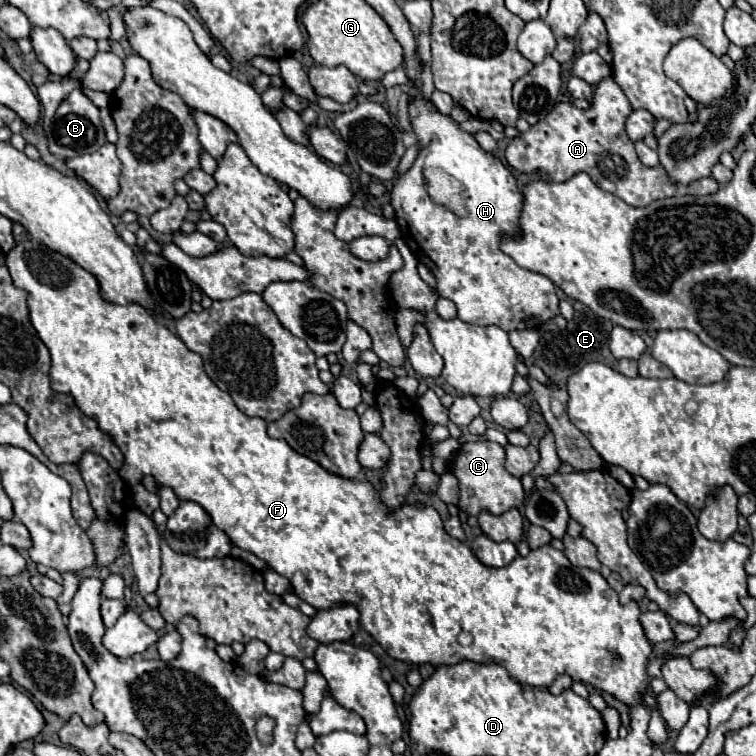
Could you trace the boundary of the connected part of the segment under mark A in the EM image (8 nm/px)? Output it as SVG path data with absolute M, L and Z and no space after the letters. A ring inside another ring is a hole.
M609 76L597 84L587 110L571 102L559 102L543 122L537 122L525 134L511 140L511 146L505 150L507 162L519 172L541 172L551 182L565 182L579 172L587 172L599 188L619 196L631 206L647 206L653 200L675 196L677 182L667 170L661 164L645 166L639 160L625 132L625 122L631 112L633 108L627 96Z

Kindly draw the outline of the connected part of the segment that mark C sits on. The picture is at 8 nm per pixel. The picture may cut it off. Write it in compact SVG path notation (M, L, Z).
M477 440L461 444L449 464L449 472L459 480L459 508L469 516L479 516L483 510L499 516L523 504L525 492L521 480L505 470L505 448L497 442Z

